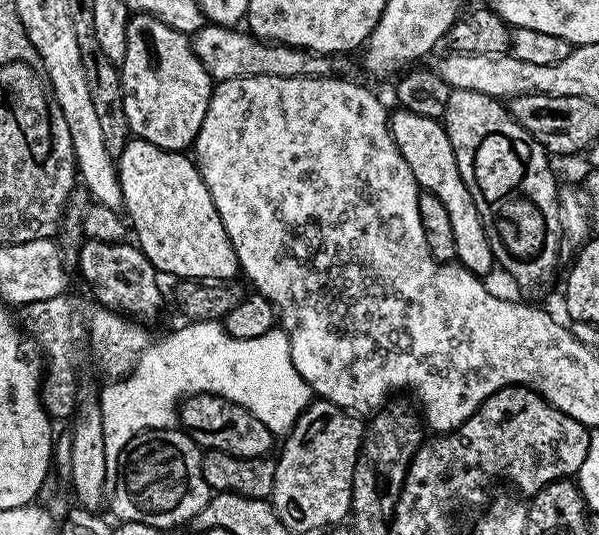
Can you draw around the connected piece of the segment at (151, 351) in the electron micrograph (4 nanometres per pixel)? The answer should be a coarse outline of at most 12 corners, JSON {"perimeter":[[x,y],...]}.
{"perimeter":[[216,322],[151,341],[100,390],[106,476],[183,398],[219,394],[275,436],[312,401],[285,330]]}

